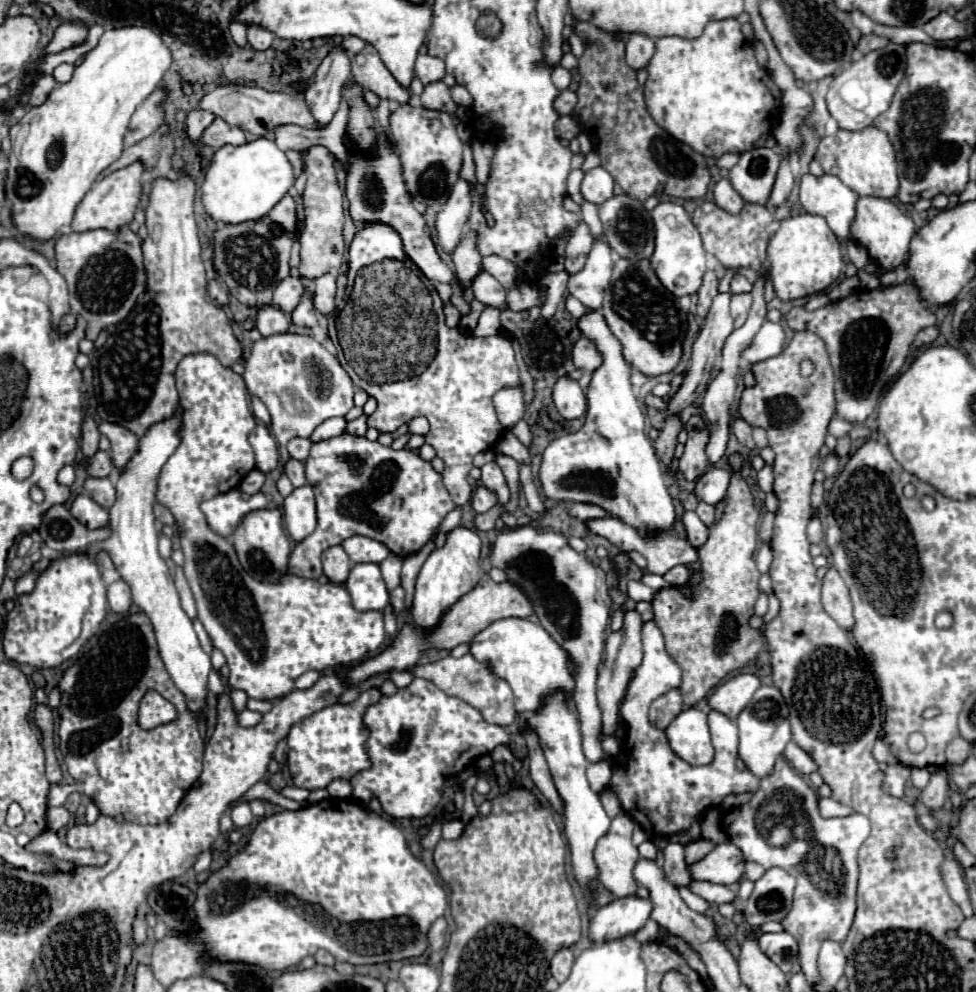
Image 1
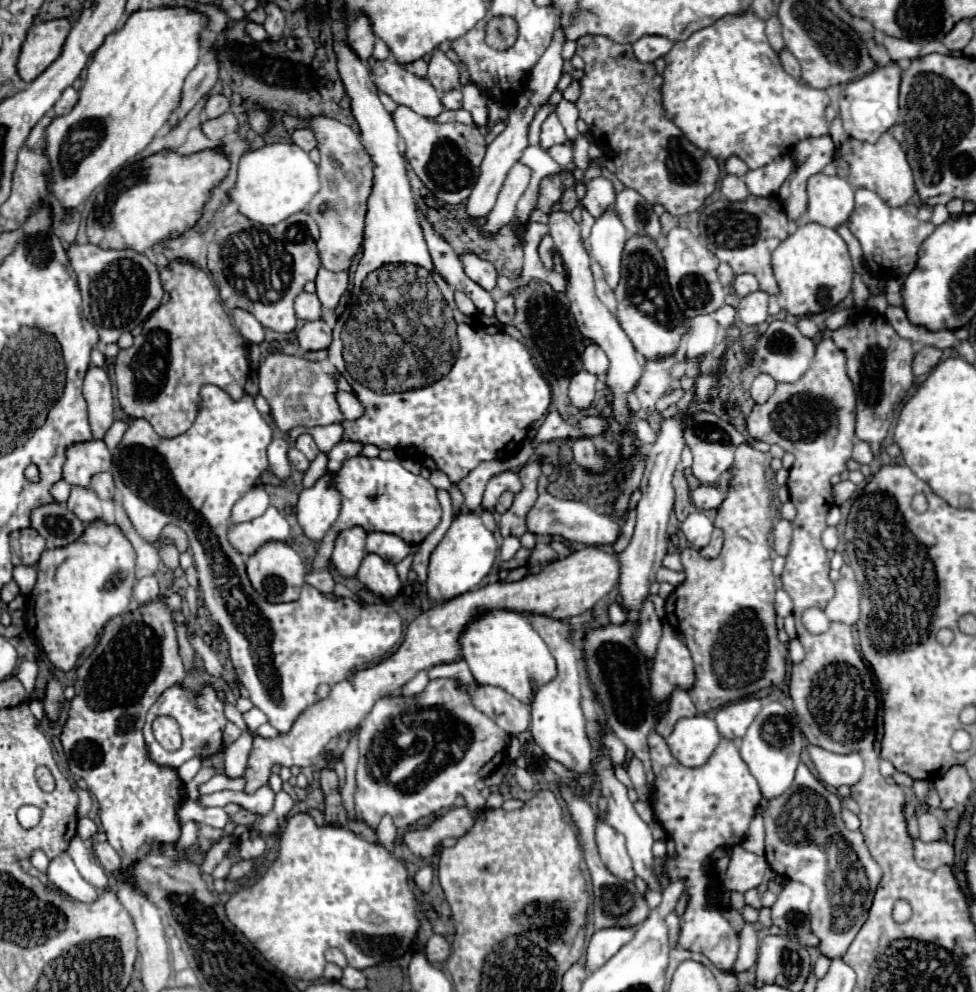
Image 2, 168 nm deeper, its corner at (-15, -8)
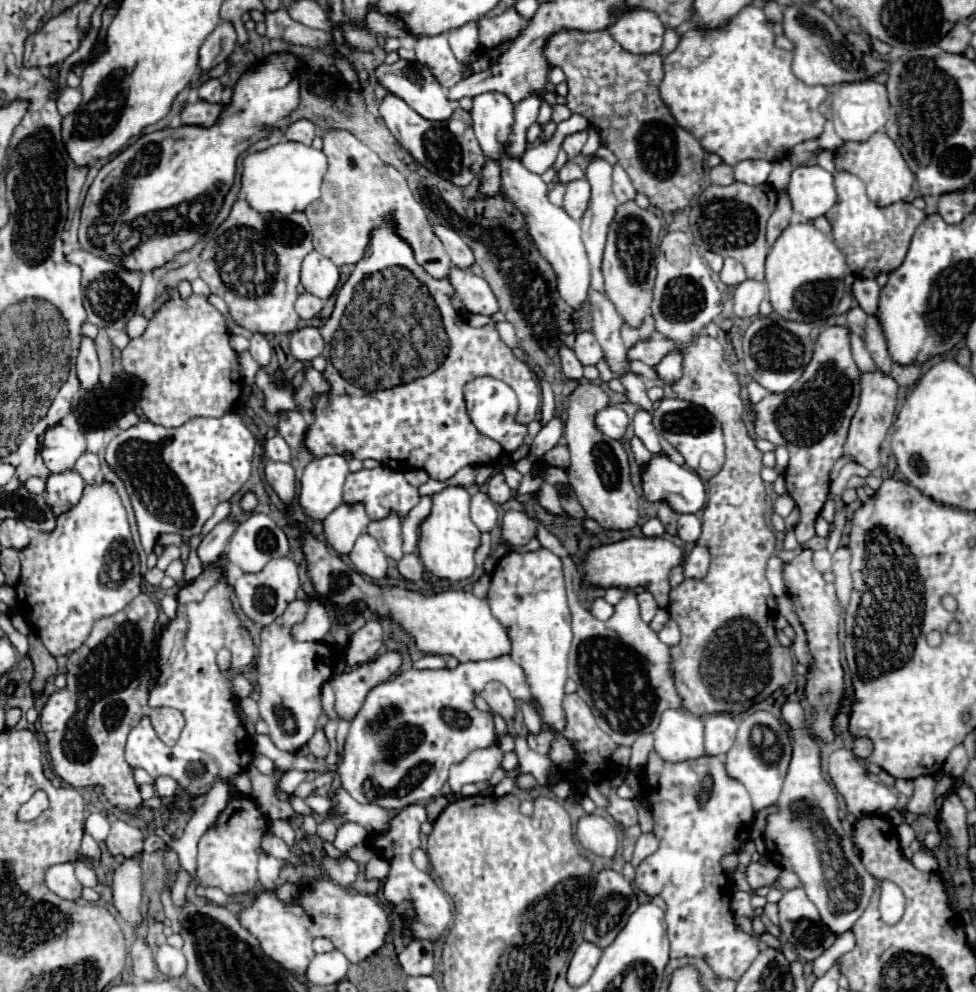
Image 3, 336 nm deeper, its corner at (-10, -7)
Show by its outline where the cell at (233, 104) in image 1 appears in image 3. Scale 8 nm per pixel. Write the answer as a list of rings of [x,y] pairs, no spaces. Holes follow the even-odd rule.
[[[331,129],[323,135],[323,153],[327,155],[329,167],[321,185],[321,199],[305,209],[315,251],[329,257],[337,267],[355,265],[365,253],[371,231],[385,219],[385,215],[391,215],[399,235],[413,247],[419,265],[423,265],[429,275],[445,279],[449,275],[451,259],[439,237],[435,237],[433,225],[427,221],[423,207],[415,201],[401,173],[385,165],[355,135],[341,129]]]

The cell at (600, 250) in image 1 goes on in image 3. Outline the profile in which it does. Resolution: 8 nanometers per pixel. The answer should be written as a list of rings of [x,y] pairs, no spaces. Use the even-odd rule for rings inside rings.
[[[593,159],[587,169],[587,181],[591,183],[591,201],[583,215],[581,231],[583,231],[583,243],[585,243],[585,249],[589,255],[589,263],[591,263],[591,287],[597,291],[603,291],[603,271],[601,271],[603,249],[607,243],[607,229],[611,227],[611,221],[615,219],[615,209],[619,205],[611,191],[611,165],[603,159]]]

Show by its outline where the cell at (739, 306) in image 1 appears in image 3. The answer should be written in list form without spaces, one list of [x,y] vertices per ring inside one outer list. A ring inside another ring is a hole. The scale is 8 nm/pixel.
[[[753,279],[743,281],[741,285],[735,287],[735,295],[733,295],[733,303],[735,303],[735,315],[749,319],[755,317],[759,313],[759,305],[763,301],[765,295],[765,285]]]

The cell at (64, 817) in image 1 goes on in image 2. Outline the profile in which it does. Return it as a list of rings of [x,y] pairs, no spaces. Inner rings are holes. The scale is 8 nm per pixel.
[[[80,818],[78,820],[78,836],[82,840],[92,840],[96,836],[96,832],[98,832],[98,826],[96,826],[94,820],[90,820],[90,818]]]

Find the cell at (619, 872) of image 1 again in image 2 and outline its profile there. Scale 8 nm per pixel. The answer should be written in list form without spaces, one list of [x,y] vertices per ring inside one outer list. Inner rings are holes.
[[[598,822],[596,824],[596,844],[600,850],[600,858],[606,864],[606,868],[616,874],[622,880],[634,880],[632,860],[626,852],[624,836],[616,830],[612,830],[608,824]]]

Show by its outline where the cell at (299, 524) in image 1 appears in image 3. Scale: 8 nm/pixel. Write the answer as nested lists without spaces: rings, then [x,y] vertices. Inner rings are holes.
[[[327,455],[313,459],[301,477],[299,505],[301,511],[317,523],[341,505],[341,491],[349,473],[347,459],[343,455]]]

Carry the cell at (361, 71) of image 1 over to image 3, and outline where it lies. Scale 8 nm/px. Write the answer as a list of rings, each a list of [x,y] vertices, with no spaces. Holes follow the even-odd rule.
[[[399,59],[395,65],[383,63],[375,69],[375,77],[377,77],[377,83],[381,87],[385,87],[389,93],[401,97],[411,109],[415,109],[421,117],[425,117],[429,121],[445,121],[453,113],[453,103],[445,97],[445,89],[435,81],[431,71],[417,61],[409,63],[409,61]]]

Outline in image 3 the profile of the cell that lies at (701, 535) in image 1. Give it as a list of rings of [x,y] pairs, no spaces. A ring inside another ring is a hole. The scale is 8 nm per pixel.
[[[697,515],[679,517],[679,537],[685,543],[695,543],[701,537],[701,519]]]

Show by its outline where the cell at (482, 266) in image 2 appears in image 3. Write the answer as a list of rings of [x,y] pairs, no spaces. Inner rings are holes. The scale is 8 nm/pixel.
[[[443,225],[433,227],[433,231],[441,239],[441,243],[445,245],[445,249],[447,249],[453,265],[457,265],[459,269],[465,269],[465,271],[471,269],[471,265],[475,263],[475,255],[471,253],[469,245],[453,229],[447,229]]]

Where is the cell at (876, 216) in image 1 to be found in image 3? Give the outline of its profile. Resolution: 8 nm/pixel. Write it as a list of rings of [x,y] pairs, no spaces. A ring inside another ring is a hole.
[[[835,173],[835,187],[837,187],[837,203],[825,215],[833,225],[833,241],[847,257],[847,263],[857,277],[877,277],[879,273],[895,271],[909,249],[909,241],[925,219],[925,213],[915,209],[911,203],[893,203],[889,207],[879,207],[869,201],[863,181],[859,181],[851,173]]]

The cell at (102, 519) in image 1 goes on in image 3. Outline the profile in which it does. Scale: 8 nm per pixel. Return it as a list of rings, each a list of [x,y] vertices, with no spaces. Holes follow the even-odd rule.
[[[77,471],[55,473],[47,477],[47,503],[57,515],[61,515],[79,503],[83,489],[85,483]]]

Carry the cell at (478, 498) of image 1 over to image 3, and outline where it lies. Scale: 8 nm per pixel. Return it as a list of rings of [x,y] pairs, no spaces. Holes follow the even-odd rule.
[[[497,473],[489,479],[489,497],[495,501],[495,503],[507,503],[511,499],[511,489],[505,481],[505,475],[503,473]]]

